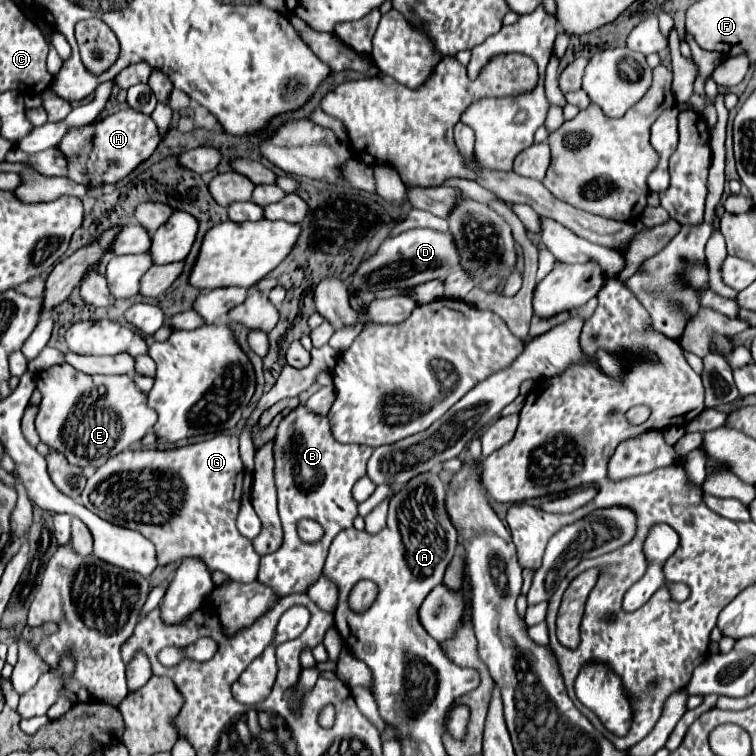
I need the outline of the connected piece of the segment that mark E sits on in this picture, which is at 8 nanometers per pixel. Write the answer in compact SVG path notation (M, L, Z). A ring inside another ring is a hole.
M61 363L37 375L41 405L37 431L43 443L63 453L71 465L99 467L109 457L141 441L153 429L157 413L147 405L147 395L139 391L129 375L85 375L75 367ZM71 417L71 451L63 443L63 431Z

